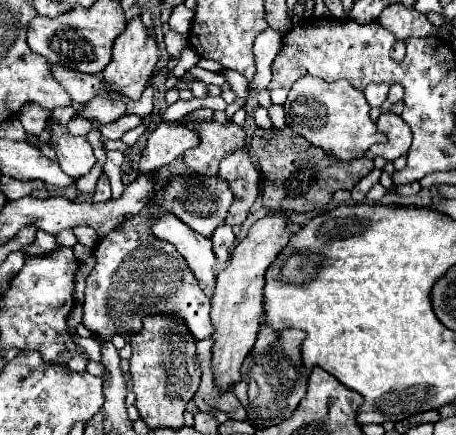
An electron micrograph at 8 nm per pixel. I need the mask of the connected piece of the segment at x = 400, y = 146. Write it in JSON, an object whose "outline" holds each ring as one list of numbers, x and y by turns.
{"outline":[[384,112,376,124,378,124,378,130,388,136,388,142,370,146,370,152,374,156,382,156,390,162,396,160,398,156,404,156,412,144,410,126,400,116,396,116,392,112]]}

